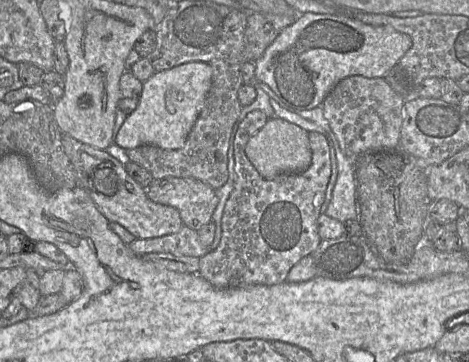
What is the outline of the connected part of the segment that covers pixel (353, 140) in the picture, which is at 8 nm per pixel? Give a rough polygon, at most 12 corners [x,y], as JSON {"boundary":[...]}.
{"boundary":[[384,78],[342,79],[322,102],[353,162],[397,150],[405,99]]}

